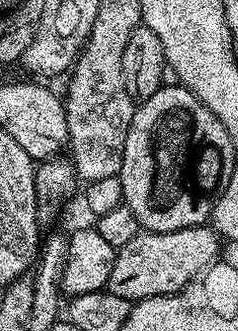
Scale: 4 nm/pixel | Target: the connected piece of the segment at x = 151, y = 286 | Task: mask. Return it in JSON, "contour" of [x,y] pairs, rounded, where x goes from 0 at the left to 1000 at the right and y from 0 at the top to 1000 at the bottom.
{"contour":[[[878,680],[756,689],[739,701],[639,707],[588,701],[538,737],[492,746],[471,798],[471,834],[454,834],[445,873],[462,885],[538,906],[550,918],[634,900],[756,882],[807,843],[828,840],[853,816],[874,813],[924,767],[924,719]]]}

